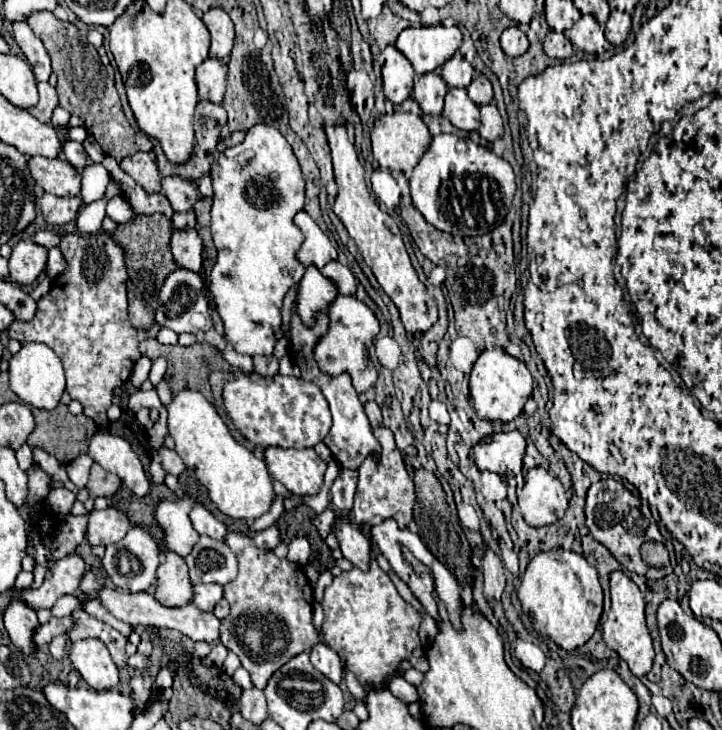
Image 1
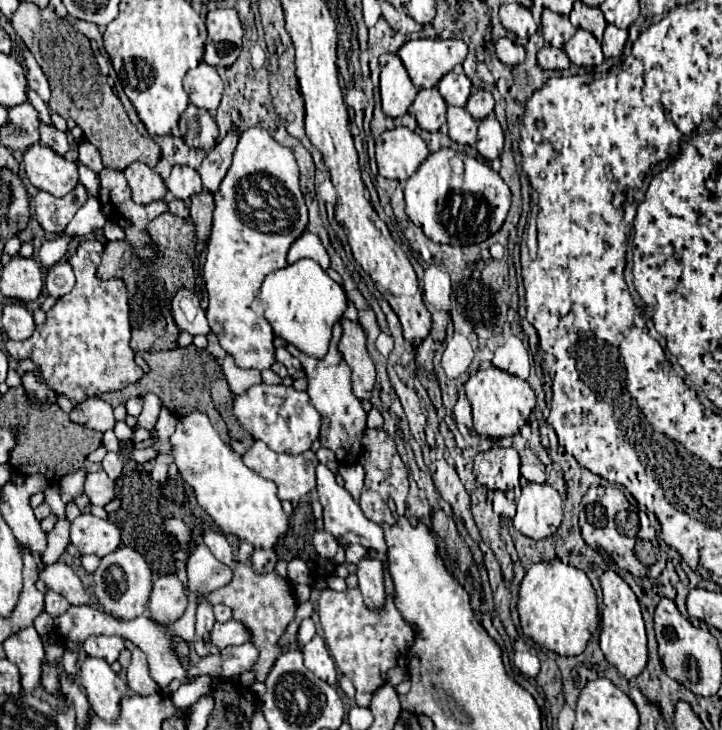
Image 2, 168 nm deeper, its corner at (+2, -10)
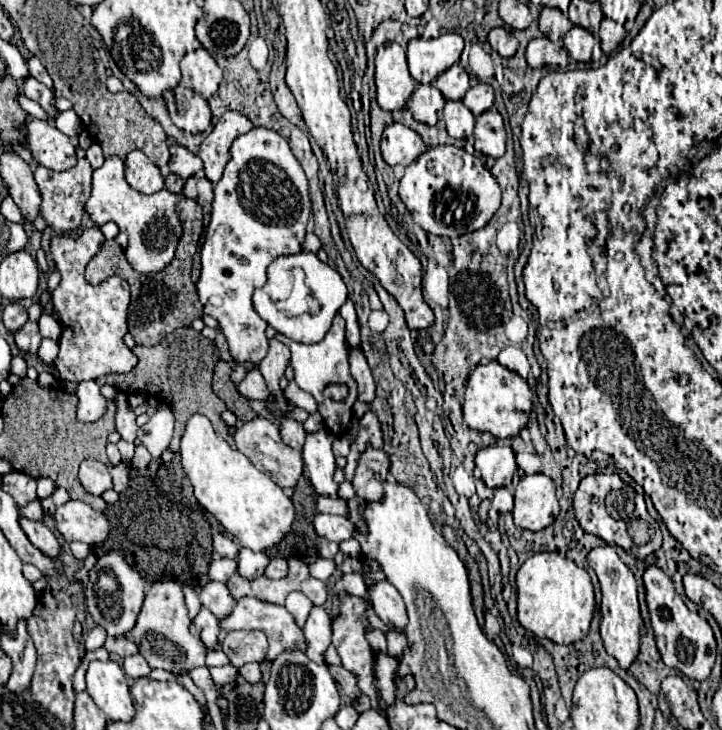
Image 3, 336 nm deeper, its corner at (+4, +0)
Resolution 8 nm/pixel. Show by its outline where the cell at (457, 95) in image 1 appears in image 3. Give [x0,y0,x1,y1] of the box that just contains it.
[444,100,474,138]

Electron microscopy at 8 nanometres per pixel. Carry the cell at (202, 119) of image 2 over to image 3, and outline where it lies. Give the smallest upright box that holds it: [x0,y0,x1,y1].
[168,86,212,134]

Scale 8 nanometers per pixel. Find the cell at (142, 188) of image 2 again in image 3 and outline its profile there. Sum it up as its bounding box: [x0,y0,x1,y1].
[126,150,164,194]

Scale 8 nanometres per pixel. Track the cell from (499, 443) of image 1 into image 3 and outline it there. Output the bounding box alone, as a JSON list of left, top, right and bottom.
[476,444,518,488]

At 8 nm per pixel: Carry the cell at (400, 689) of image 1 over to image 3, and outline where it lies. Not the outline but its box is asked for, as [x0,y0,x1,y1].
[386,632,408,660]

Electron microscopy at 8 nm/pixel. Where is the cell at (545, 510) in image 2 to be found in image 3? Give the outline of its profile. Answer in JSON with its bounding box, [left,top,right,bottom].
[514,474,560,530]

